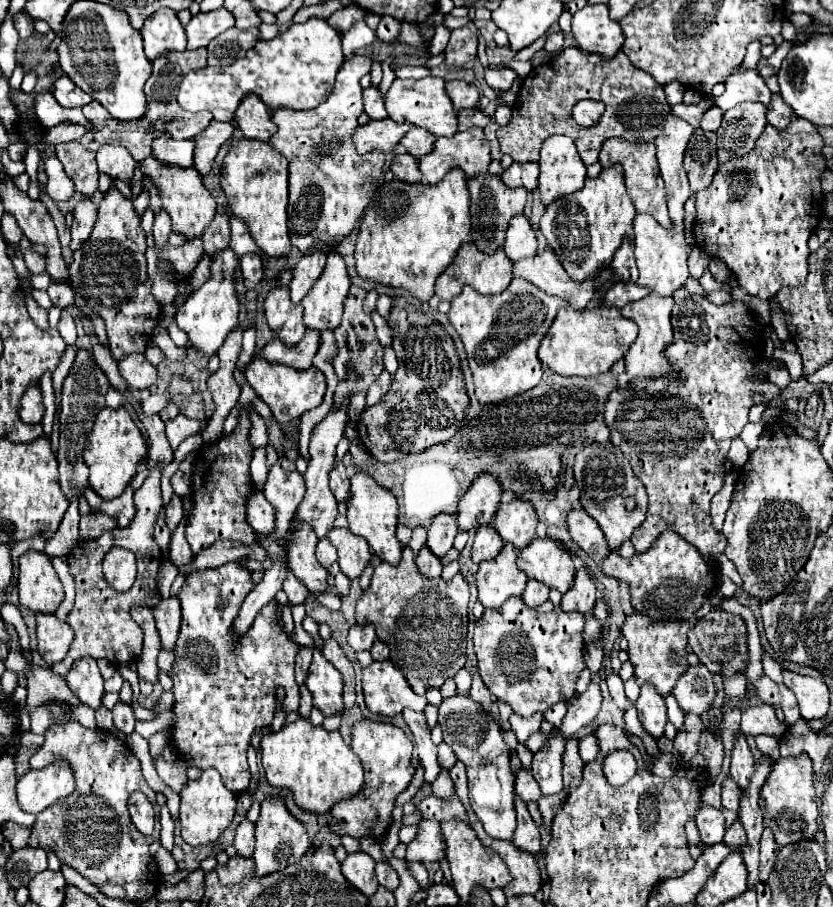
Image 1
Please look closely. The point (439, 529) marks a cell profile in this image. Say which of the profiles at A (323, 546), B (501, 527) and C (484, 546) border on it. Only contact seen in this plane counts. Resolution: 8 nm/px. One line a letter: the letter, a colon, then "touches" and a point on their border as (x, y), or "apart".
A: apart
B: apart
C: apart

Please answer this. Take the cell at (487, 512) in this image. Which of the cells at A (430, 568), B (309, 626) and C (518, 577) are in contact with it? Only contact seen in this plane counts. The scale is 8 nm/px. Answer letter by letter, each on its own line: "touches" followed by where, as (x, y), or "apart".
A: apart
B: apart
C: apart

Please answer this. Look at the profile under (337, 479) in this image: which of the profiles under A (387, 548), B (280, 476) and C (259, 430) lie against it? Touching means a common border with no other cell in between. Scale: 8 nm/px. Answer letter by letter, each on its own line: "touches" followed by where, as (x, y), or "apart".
A: touches (350, 490)
B: apart
C: apart

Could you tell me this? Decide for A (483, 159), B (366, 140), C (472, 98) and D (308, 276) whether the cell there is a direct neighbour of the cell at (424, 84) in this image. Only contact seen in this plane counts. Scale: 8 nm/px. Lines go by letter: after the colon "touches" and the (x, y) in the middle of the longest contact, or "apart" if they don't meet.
A: touches (447, 136)
B: touches (401, 121)
C: touches (449, 96)
D: apart

